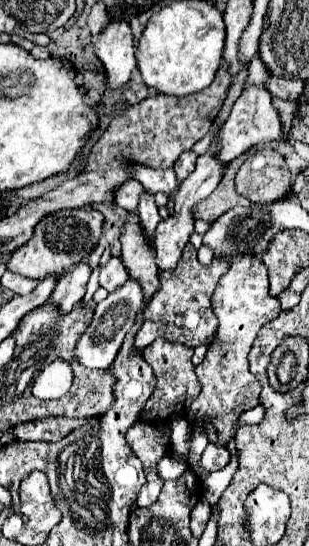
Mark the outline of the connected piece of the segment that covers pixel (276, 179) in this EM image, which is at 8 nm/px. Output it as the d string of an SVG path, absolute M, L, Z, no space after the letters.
M263 148L241 164L235 184L237 192L243 192L251 202L271 204L289 196L293 174L281 154L271 148Z

